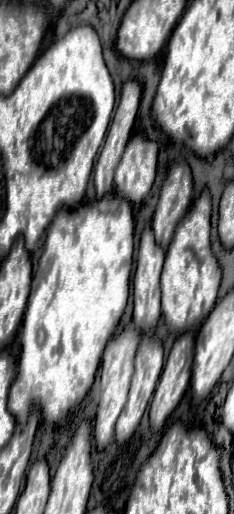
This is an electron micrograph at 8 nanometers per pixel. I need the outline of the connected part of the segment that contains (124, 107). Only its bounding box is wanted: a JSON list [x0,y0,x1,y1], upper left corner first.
[94,78,142,196]

